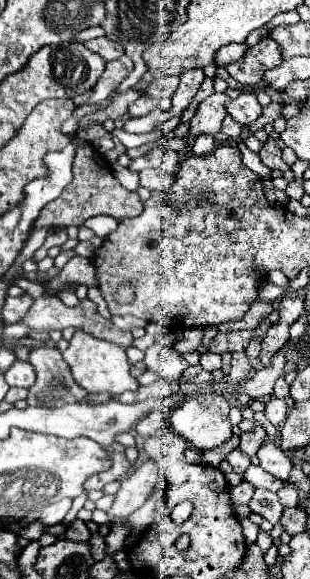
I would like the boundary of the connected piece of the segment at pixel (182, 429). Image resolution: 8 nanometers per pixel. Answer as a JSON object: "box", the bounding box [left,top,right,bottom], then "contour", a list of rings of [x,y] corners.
{"box":[170,389,232,451],"contour":[[[226,389],[204,393],[200,397],[180,401],[178,407],[174,407],[174,411],[170,413],[170,427],[174,429],[174,433],[178,433],[182,439],[194,445],[198,451],[206,451],[222,445],[232,437],[228,411],[230,411],[230,393]]]}

